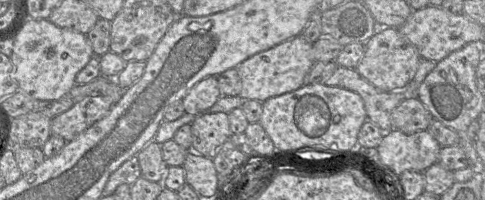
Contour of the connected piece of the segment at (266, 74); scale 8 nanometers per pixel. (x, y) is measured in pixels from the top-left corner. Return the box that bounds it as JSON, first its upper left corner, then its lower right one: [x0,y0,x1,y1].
[236,35,315,102]

